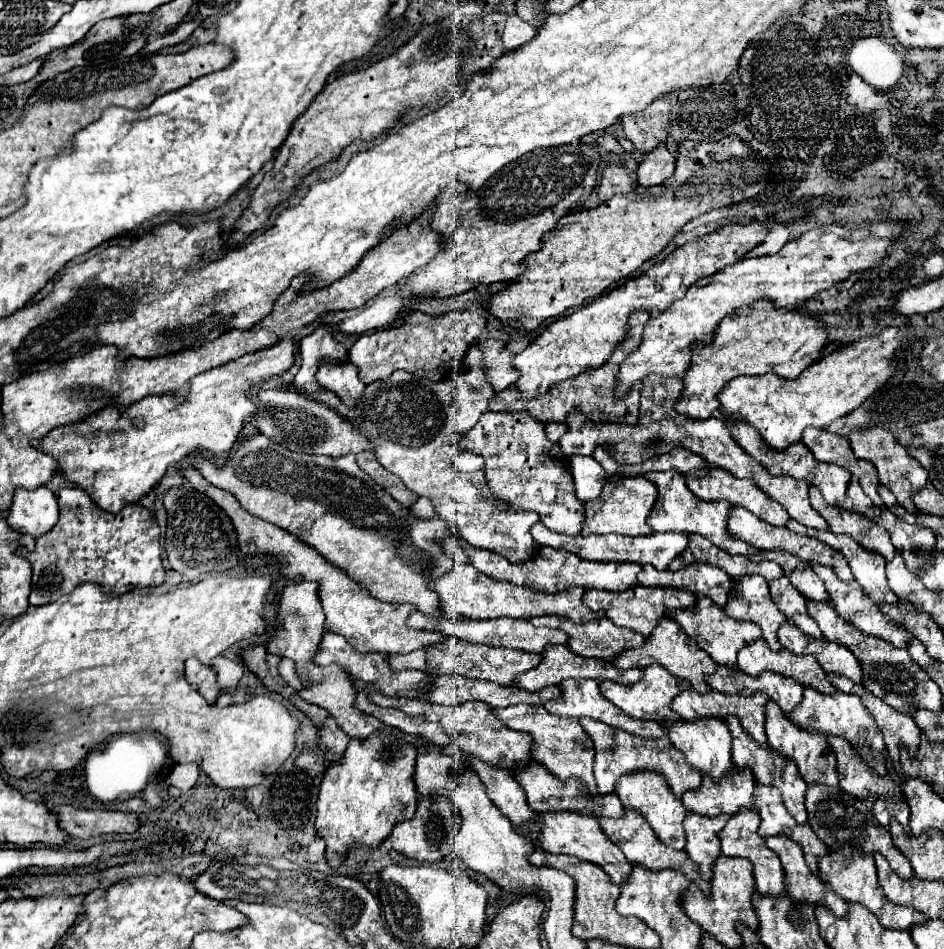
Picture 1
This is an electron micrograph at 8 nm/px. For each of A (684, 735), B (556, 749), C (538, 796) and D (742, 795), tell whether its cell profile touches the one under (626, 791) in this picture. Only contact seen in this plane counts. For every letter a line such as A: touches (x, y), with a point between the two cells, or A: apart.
A: apart
B: apart
C: touches (619, 800)
D: touches (684, 806)

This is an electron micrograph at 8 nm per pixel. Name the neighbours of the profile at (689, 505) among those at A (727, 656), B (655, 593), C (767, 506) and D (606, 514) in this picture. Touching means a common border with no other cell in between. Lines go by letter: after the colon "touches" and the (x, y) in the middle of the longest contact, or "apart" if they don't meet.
A: apart
B: apart
C: touches (702, 498)
D: touches (655, 501)

